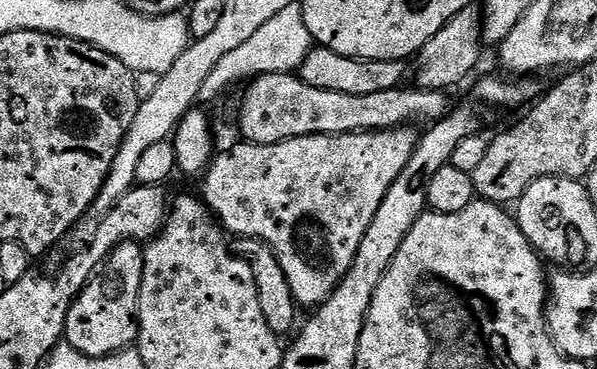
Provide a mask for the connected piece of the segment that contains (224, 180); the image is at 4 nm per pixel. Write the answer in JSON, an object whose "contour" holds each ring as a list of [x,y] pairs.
{"contour":[[[402,125],[393,128],[392,131],[362,131],[355,135],[312,135],[302,139],[288,139],[266,147],[259,147],[256,143],[238,142],[238,147],[233,147],[230,151],[223,152],[222,155],[220,152],[210,163],[208,171],[205,172],[203,176],[203,182],[205,182],[204,206],[230,236],[232,236],[231,234],[242,235],[245,239],[258,239],[259,242],[266,243],[273,250],[270,251],[272,258],[276,259],[278,266],[281,267],[283,277],[289,286],[289,292],[293,295],[294,303],[301,309],[305,309],[305,307],[317,309],[329,300],[334,289],[339,285],[339,281],[343,281],[347,269],[351,267],[351,261],[355,259],[359,241],[363,241],[363,233],[367,233],[367,225],[371,225],[371,217],[375,217],[387,189],[391,189],[391,185],[395,181],[395,177],[399,177],[399,173],[403,173],[407,161],[411,161],[413,150],[417,148],[418,136],[412,135],[409,131],[412,130],[408,126]]]}

